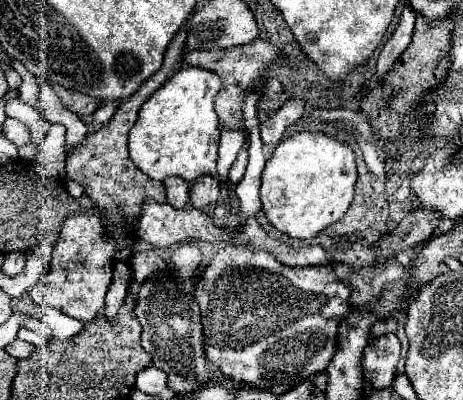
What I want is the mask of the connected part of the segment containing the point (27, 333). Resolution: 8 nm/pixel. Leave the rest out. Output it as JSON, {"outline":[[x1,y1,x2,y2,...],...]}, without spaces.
{"outline":[[20,328,18,338,20,338,20,340,26,340,26,342,32,342,32,344,36,344,36,346,46,346,46,344,50,342,48,338,42,338,42,336,38,336,34,330,28,330,28,328]]}

